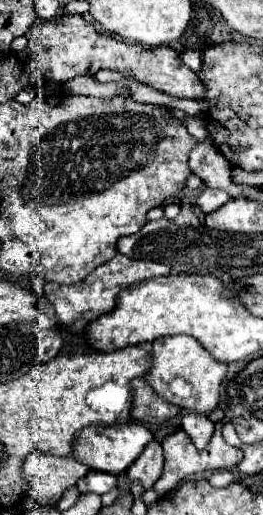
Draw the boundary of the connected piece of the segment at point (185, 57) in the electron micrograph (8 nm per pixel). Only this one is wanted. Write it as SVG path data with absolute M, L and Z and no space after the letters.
M185 51L185 53L181 53L179 55L179 59L189 67L189 69L193 69L193 71L198 75L201 71L201 55L197 53L197 51Z

